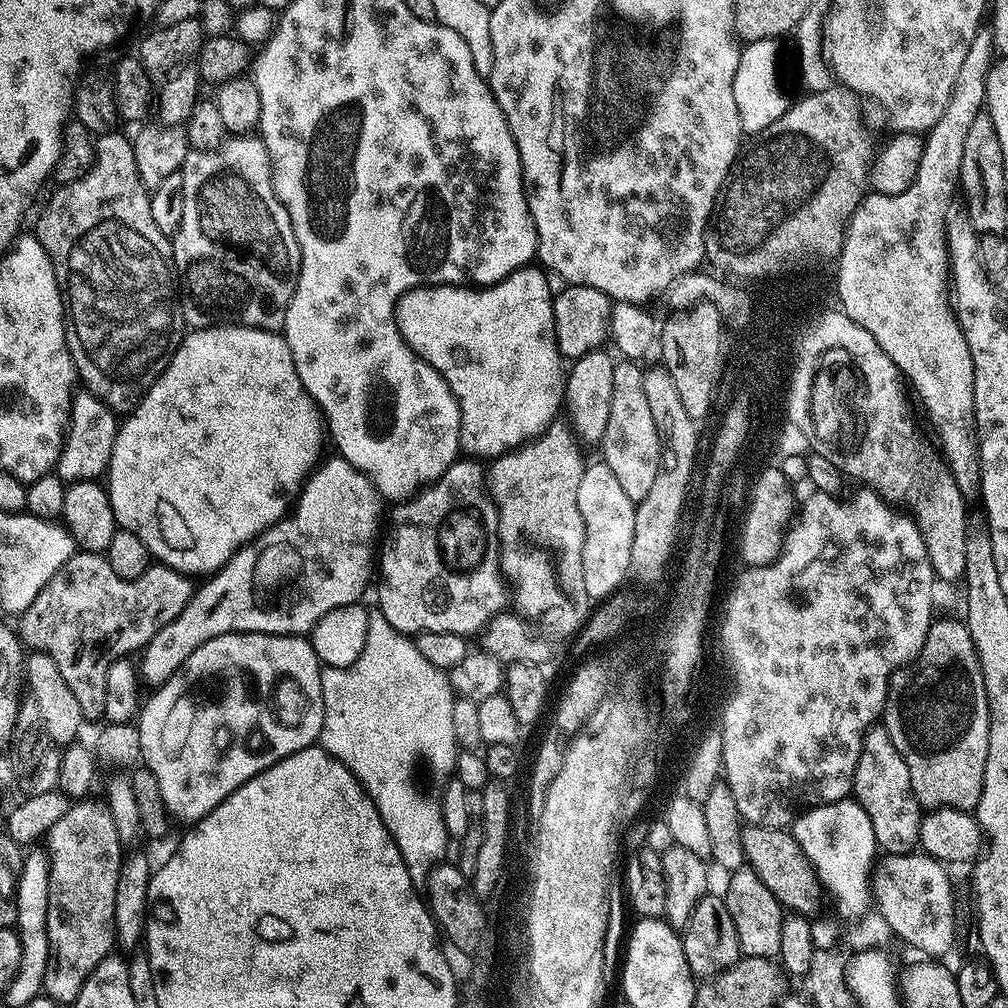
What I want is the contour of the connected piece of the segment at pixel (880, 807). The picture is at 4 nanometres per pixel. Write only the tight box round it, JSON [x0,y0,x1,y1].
[851,726,922,856]

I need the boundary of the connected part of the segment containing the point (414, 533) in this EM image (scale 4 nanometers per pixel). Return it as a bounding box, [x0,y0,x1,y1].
[378,458,510,638]

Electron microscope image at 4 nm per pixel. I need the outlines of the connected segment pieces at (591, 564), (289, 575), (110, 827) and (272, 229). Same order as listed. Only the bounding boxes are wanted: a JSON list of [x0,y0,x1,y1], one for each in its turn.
[[578,462,636,602],[138,454,382,688],[43,799,122,1006],[170,134,300,332]]

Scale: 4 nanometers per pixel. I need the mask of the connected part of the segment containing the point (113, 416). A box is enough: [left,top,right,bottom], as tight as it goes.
[55,390,117,482]

